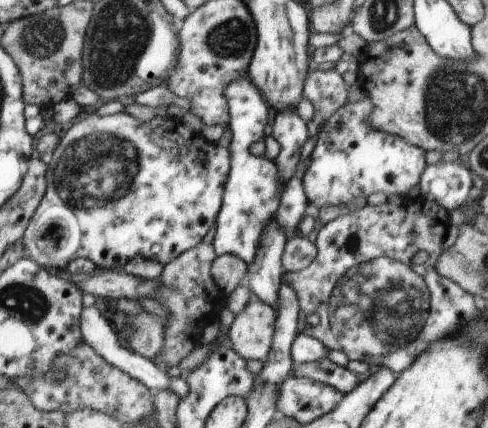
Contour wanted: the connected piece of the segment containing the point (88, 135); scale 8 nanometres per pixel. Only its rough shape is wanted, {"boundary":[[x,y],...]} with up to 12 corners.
{"boundary":[[176,118],[62,128],[26,257],[163,266],[215,226],[230,149]]}

